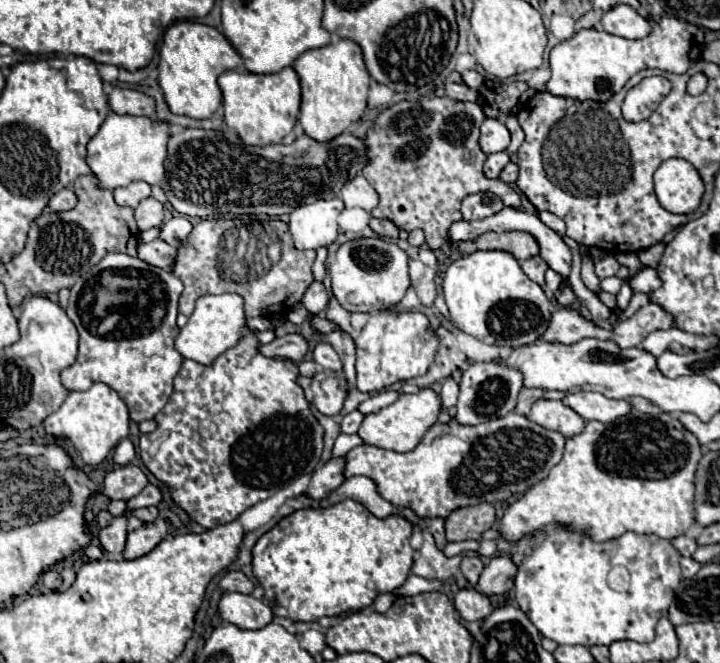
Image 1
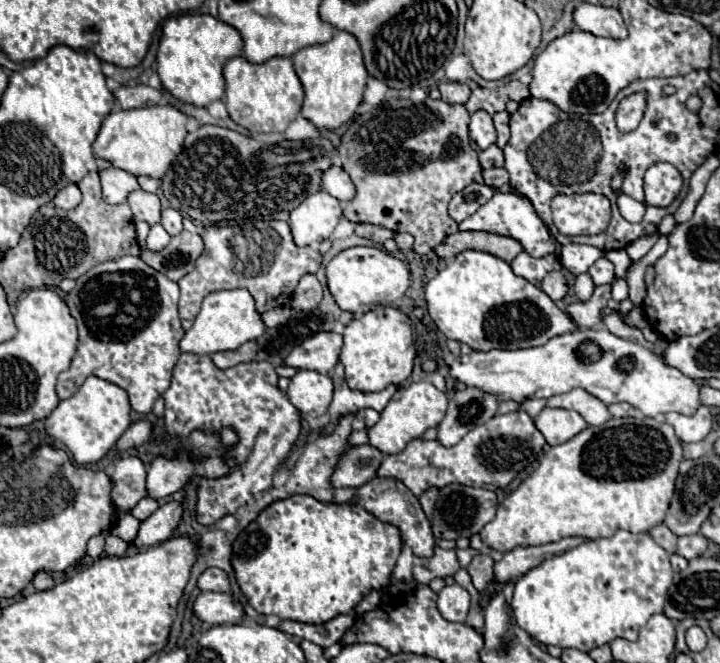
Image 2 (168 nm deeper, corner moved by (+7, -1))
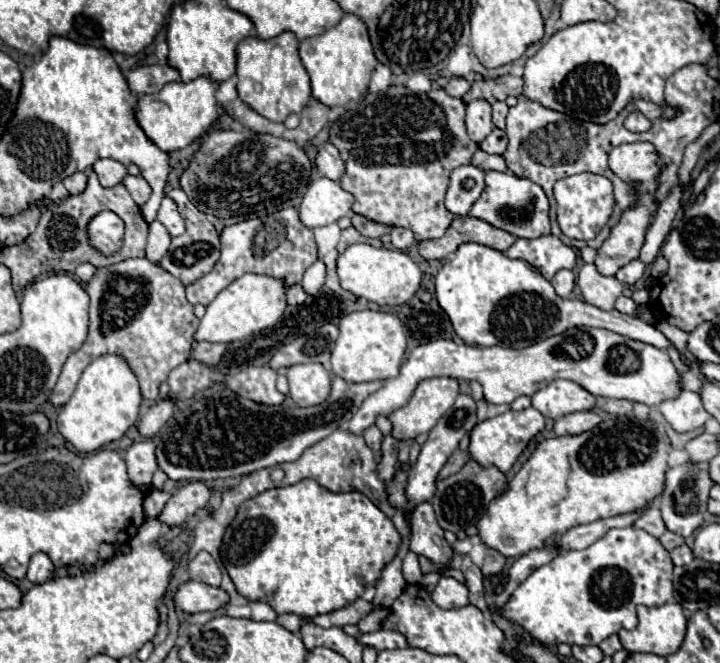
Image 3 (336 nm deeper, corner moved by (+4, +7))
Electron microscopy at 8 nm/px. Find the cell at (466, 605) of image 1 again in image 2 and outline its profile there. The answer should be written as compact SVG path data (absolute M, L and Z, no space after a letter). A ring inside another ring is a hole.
M459 584L445 586L437 596L439 596L437 608L445 620L465 622L467 612L469 612L469 600L471 600L469 592L465 588L461 588Z

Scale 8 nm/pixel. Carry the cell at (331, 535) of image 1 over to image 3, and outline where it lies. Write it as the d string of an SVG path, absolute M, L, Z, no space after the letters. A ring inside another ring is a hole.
M308 478L292 486L266 490L244 502L224 534L220 556L236 590L250 602L264 600L278 614L314 618L358 600L368 586L376 584L384 566L394 560L400 544L402 538L392 520L362 492L334 494Z

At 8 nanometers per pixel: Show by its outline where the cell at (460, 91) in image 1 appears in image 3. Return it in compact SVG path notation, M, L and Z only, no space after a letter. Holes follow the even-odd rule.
M440 76L440 78L438 78L438 84L440 84L440 88L442 88L446 94L456 96L456 98L462 98L462 96L470 90L470 82L466 82L464 78L456 78L456 76L450 76L450 78Z

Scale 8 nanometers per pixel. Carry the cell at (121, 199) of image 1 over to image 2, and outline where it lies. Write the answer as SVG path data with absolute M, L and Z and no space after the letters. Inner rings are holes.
M107 168L99 172L101 176L101 188L103 188L103 198L107 204L121 204L125 202L127 194L137 190L139 184L133 174L121 170L121 168Z

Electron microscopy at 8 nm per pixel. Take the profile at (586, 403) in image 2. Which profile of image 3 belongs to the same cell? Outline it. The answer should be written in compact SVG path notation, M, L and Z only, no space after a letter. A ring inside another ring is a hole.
M554 380L532 396L532 406L546 418L560 418L578 410L594 410L596 396L572 380Z

